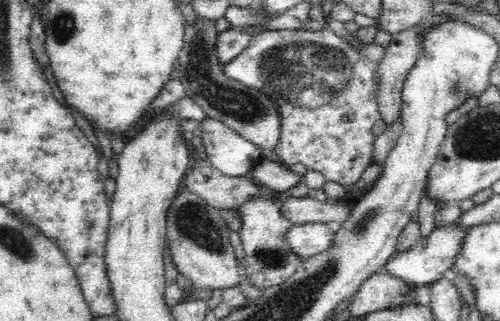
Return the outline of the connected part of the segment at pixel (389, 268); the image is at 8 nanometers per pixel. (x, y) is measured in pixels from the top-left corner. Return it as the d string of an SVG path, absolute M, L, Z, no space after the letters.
M448 224L431 232L428 238L420 240L412 248L404 252L396 252L386 264L382 271L398 277L410 285L429 286L435 281L441 280L449 274L450 266L454 264L454 258L460 252L460 246L466 238L465 234L469 228Z

